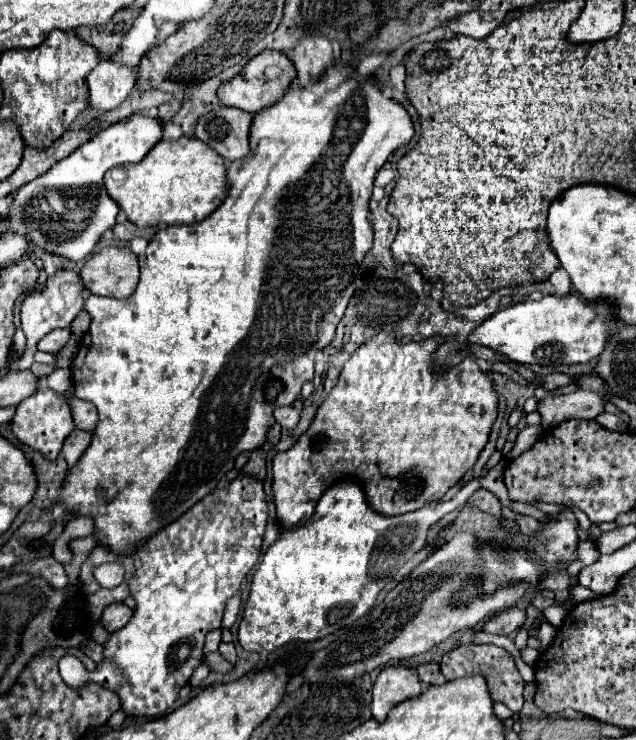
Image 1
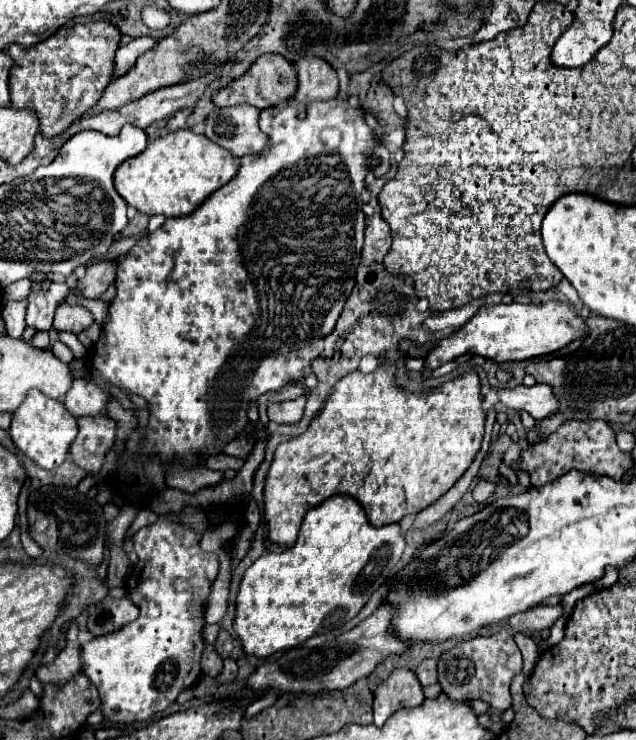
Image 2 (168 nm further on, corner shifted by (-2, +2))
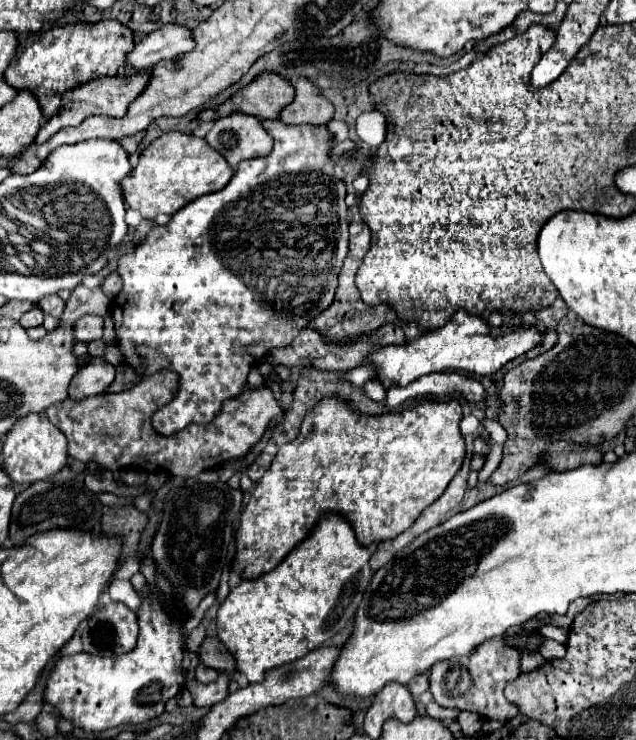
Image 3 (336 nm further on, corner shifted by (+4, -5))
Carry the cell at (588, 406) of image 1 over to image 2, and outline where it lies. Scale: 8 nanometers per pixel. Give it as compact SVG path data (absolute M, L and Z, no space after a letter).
M535 384L531 388L527 386L503 388L503 390L497 390L497 394L501 404L505 404L511 410L525 410L537 422L559 412L559 400L553 394L553 388L545 384Z

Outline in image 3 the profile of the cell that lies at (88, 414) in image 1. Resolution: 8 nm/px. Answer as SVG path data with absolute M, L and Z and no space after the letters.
M93 357L73 377L69 385L69 397L81 399L103 393L113 383L113 377L115 377L115 367L101 357Z

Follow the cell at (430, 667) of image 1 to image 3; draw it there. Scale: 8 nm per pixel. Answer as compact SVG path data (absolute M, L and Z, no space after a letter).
M423 673L421 677L415 677L409 685L409 691L411 691L411 695L415 695L415 697L419 697L421 693L425 693L427 689L429 689L429 677Z

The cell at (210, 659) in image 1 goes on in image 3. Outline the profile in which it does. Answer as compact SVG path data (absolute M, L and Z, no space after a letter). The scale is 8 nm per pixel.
M199 663L199 667L197 667L197 673L195 673L195 679L197 681L201 681L201 683L211 683L211 681L215 681L217 679L217 671L215 669L211 669L211 667L207 667L207 665L203 665L203 663Z

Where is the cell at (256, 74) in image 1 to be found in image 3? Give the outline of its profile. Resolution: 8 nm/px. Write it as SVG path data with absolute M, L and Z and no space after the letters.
M263 73L247 87L239 89L231 99L213 109L213 119L225 117L233 111L255 115L261 119L277 119L281 109L295 97L293 85L277 73Z

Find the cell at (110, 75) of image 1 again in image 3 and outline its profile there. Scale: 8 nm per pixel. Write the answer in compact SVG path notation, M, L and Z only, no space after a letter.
M165 23L135 43L135 49L127 55L127 63L137 69L151 69L163 59L189 53L193 47L195 41L189 27L179 23Z

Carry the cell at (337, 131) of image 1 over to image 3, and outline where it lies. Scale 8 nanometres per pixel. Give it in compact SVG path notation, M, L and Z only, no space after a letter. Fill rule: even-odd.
M279 119L275 121L263 121L263 127L269 135L275 139L275 147L267 157L259 159L249 159L243 161L233 179L229 181L227 187L221 191L203 195L189 205L185 205L177 215L171 217L167 225L155 225L145 243L141 243L133 253L121 255L117 271L123 279L123 289L113 301L111 315L115 319L115 333L119 337L119 349L125 357L125 363L131 365L137 375L151 375L157 369L171 369L181 375L181 385L175 393L175 399L161 407L153 415L153 427L161 435L171 435L189 423L209 423L213 417L219 413L221 403L229 397L237 397L241 389L245 389L247 383L247 373L249 367L253 365L255 359L263 357L273 349L273 345L291 345L293 337L303 329L305 325L311 323L311 319L321 313L321 309L327 309L329 303L333 301L333 293L337 289L337 273L341 271L347 245L349 245L349 223L345 221L347 217L347 205L345 205L345 183L341 179L335 179L335 163L329 159L329 149L331 149L331 137L325 127L311 127L311 125L285 125ZM237 343L245 349L245 355L231 355L231 345Z

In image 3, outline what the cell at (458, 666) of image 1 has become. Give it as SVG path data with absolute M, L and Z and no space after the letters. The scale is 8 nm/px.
M489 639L483 645L479 645L479 649L469 657L457 657L453 661L441 661L433 665L429 673L429 691L441 707L473 711L485 719L497 719L505 723L519 713L517 705L509 703L503 695L505 685L521 673L519 659L521 653L517 649L505 645L501 639Z

